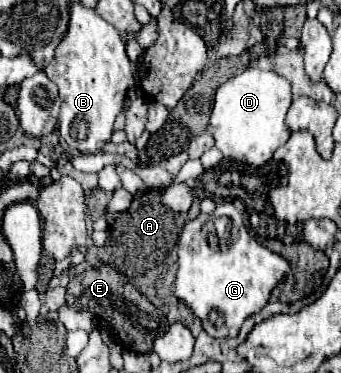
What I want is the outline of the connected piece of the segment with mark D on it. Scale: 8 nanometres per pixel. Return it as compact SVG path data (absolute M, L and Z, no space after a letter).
M247 68L243 74L227 80L217 88L209 132L225 158L249 166L263 166L273 158L273 152L289 140L289 128L285 124L289 106L291 86L283 76L275 74L273 70Z

